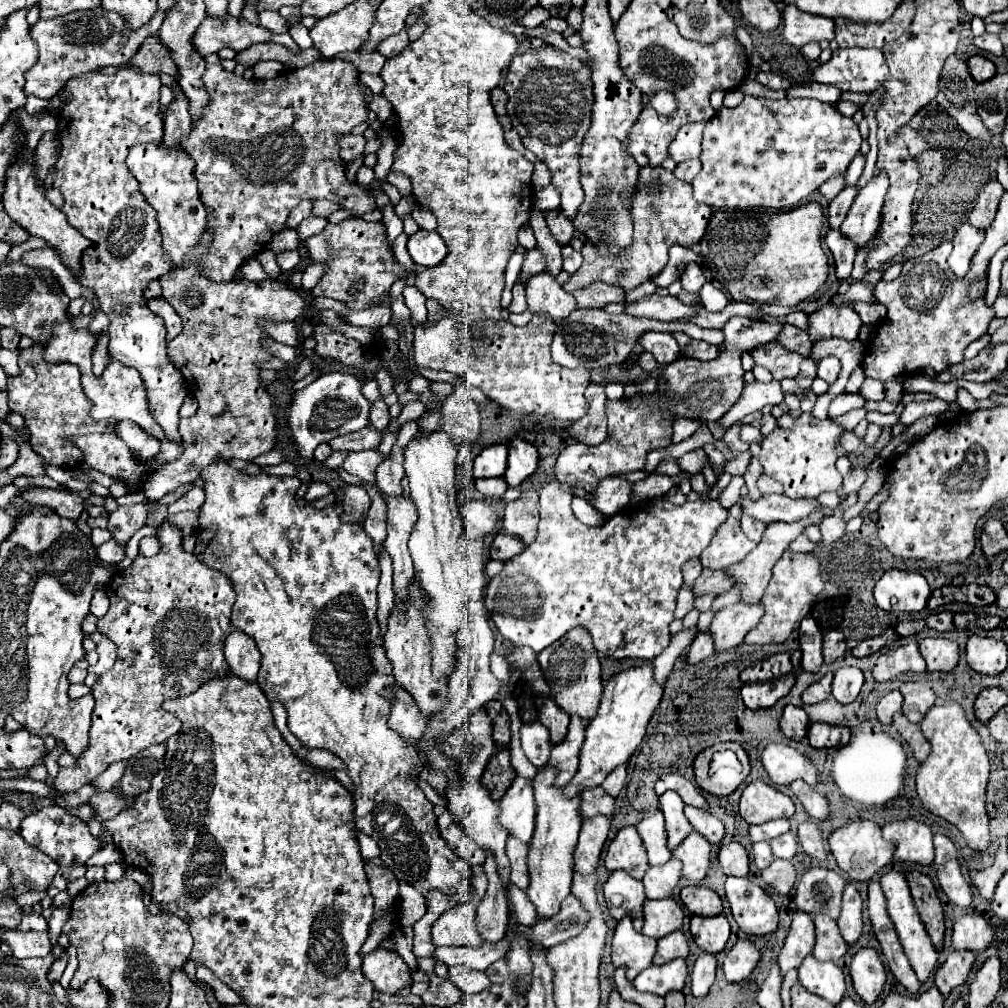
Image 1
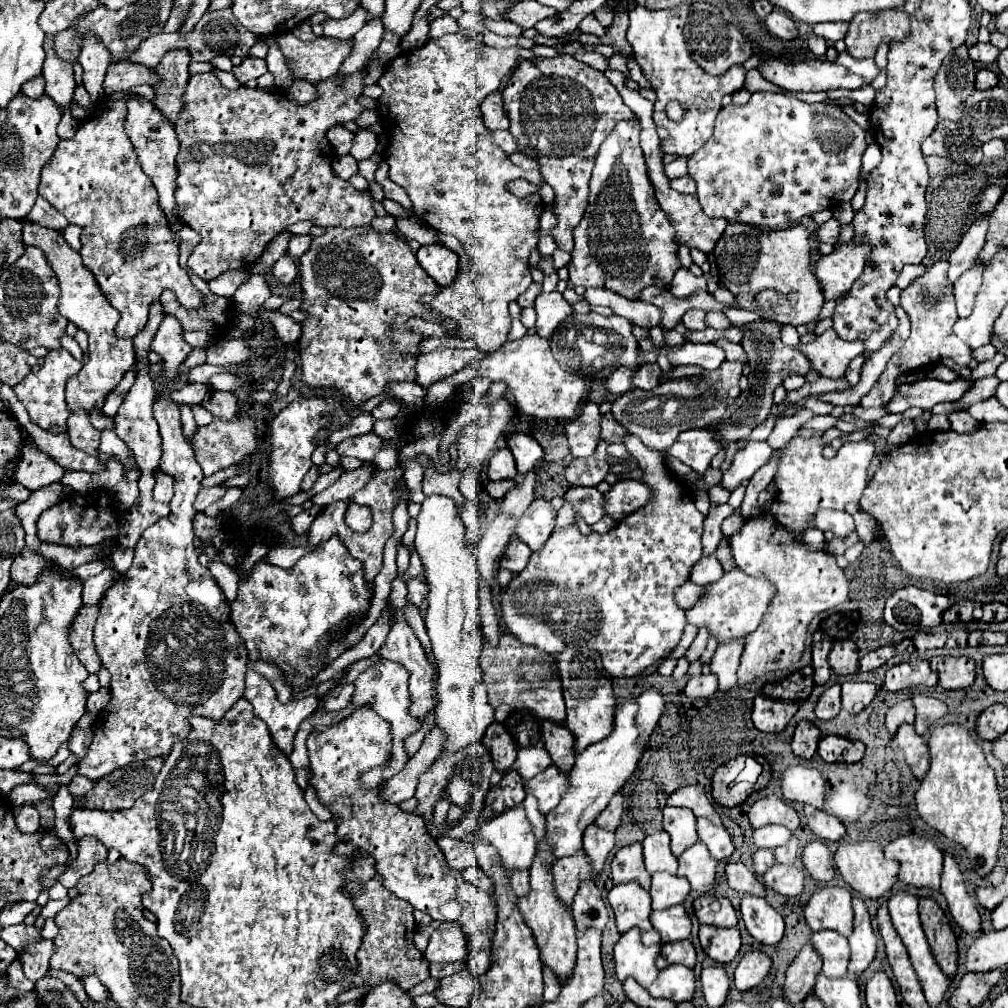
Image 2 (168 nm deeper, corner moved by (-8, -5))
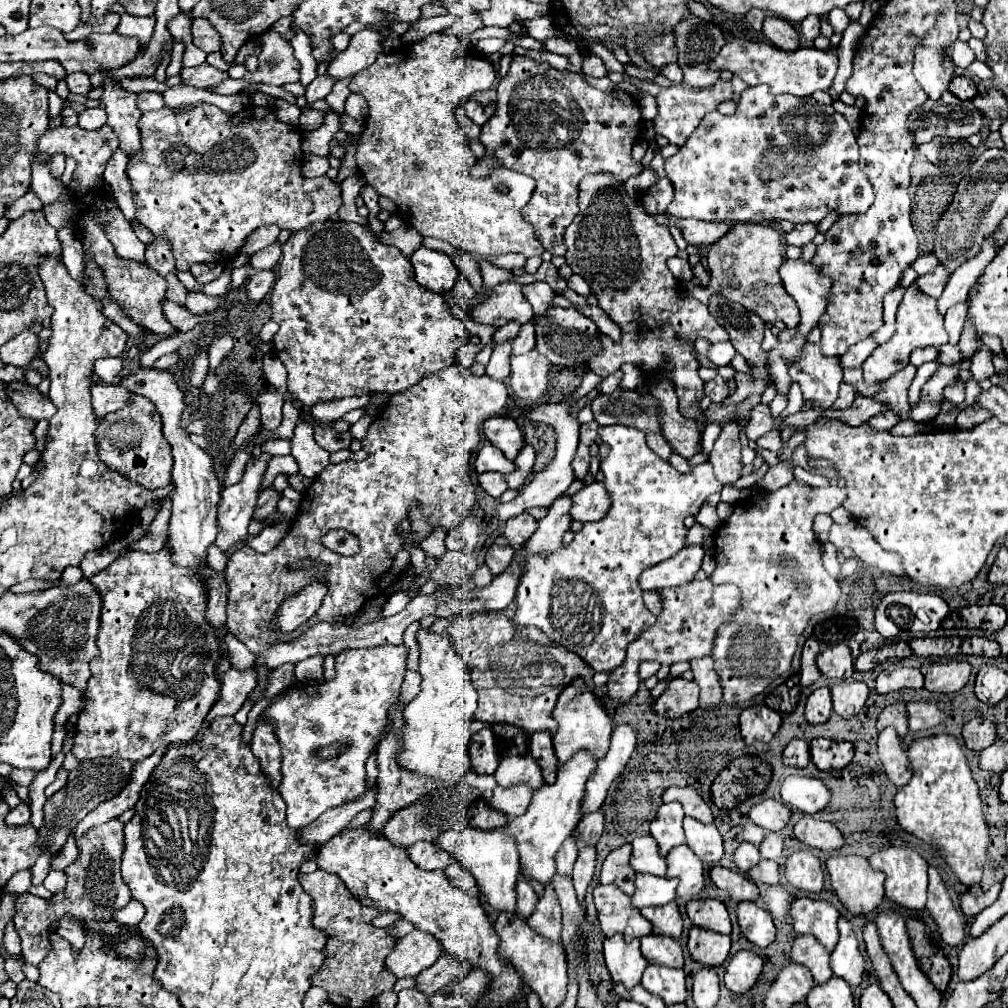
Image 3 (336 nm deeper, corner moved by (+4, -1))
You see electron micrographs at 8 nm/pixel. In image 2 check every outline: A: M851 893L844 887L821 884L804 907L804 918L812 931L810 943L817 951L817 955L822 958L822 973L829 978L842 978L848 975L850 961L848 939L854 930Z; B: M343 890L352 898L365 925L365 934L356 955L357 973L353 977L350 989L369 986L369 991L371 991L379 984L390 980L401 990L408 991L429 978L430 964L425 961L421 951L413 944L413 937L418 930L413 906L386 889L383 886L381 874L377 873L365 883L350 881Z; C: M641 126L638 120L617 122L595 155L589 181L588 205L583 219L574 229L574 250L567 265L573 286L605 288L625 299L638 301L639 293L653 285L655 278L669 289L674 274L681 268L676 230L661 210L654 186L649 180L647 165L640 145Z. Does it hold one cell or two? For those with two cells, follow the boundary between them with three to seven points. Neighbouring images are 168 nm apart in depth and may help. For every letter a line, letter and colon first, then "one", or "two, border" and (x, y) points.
A: two, border (812, 933), (820, 929), (833, 929), (847, 939)
B: one
C: one

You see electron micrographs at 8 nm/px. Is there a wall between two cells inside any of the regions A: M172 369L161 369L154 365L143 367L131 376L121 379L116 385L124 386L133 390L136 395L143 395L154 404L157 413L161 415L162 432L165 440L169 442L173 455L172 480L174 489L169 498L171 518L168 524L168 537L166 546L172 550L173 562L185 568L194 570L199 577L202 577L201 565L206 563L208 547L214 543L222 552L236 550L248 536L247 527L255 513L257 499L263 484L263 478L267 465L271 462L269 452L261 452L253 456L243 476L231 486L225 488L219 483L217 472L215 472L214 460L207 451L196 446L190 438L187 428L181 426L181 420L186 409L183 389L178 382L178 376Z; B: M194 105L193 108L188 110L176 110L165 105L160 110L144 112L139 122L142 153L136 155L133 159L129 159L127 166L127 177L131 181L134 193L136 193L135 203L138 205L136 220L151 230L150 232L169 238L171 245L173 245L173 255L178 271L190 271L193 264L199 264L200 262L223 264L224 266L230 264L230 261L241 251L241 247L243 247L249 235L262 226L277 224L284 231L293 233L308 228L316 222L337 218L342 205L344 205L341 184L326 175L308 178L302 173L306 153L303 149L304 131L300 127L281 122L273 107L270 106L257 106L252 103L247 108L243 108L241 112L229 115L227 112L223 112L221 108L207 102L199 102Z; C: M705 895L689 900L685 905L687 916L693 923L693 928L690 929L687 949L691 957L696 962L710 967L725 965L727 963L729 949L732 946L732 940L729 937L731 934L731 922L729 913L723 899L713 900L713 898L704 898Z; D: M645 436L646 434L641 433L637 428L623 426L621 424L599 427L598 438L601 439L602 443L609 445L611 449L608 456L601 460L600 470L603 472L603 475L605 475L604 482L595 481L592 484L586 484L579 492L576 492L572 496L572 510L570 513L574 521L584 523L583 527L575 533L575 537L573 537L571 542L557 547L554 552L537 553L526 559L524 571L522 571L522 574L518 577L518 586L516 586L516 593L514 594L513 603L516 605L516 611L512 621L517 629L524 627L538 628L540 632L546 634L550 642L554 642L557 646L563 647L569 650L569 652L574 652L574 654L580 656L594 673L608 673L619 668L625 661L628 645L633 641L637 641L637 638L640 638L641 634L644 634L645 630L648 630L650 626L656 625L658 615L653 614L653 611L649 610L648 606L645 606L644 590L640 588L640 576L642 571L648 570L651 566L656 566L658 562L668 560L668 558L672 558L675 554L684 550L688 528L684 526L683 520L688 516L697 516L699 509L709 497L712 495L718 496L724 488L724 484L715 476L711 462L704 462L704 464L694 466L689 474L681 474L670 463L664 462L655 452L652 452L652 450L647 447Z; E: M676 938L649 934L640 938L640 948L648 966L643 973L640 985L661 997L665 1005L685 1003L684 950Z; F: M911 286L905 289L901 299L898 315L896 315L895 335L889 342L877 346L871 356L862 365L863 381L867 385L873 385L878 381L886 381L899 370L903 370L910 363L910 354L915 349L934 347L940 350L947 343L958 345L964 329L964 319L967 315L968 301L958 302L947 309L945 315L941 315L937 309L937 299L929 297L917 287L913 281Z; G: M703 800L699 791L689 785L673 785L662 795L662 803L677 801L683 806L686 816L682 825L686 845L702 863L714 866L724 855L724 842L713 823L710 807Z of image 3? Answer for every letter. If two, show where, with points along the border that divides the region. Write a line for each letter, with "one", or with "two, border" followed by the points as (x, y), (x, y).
A: two, border (223, 488), (217, 505), (217, 533), (214, 543)
B: one
C: two, border (693, 925), (711, 929), (728, 935)
D: two, border (604, 482), (606, 490), (610, 495), (608, 510), (601, 519), (584, 523)
E: two, border (648, 965), (655, 963), (670, 967), (680, 967), (682, 969)
F: two, border (944, 315), (943, 326), (948, 335), (949, 342)
G: two, border (686, 816), (692, 816), (705, 823), (712, 823)

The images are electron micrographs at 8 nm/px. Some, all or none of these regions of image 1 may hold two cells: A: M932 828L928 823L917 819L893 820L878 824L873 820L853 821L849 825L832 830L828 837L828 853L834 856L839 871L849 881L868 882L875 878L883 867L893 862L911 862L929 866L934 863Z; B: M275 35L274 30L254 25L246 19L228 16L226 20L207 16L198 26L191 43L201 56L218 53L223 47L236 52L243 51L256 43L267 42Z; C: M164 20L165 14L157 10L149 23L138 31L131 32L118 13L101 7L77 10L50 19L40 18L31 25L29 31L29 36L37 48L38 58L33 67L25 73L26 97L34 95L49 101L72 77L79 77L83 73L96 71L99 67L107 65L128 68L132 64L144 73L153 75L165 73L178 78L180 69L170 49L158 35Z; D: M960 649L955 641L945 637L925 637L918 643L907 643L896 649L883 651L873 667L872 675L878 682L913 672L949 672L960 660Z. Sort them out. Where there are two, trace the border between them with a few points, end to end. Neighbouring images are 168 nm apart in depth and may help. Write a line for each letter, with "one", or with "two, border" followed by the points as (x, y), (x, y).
A: two, border (881, 825), (881, 834), (893, 844), (893, 861)
B: one
C: two, border (157, 34), (151, 34), (138, 47), (131, 57), (130, 63)
D: two, border (917, 643), (918, 651), (925, 661), (926, 672)

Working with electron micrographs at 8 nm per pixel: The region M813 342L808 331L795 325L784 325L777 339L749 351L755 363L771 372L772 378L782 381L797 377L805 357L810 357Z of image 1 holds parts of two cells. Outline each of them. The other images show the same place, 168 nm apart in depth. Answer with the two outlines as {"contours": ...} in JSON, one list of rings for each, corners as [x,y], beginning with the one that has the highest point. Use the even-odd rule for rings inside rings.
{"contours":[[[[785,324],[776,340],[778,344],[783,345],[783,348],[790,349],[790,352],[797,352],[803,358],[810,357],[813,342],[810,341],[808,331],[795,327],[795,325]]],[[[777,340],[764,343],[758,348],[748,352],[755,363],[762,365],[771,372],[772,378],[782,381],[785,378],[797,377],[804,358],[797,352],[783,348]]]]}

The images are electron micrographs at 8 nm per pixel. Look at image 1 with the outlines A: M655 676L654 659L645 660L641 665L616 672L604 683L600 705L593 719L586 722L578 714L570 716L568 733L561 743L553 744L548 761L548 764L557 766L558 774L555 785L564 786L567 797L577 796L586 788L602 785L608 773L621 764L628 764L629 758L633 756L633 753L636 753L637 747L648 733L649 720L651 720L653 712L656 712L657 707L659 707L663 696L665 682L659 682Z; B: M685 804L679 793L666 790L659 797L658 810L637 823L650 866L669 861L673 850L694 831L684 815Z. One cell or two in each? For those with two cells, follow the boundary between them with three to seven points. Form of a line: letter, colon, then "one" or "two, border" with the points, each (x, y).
A: two, border (588, 722), (585, 727), (584, 740), (580, 747), (577, 770), (568, 783), (563, 785)
B: two, border (657, 810), (663, 815), (666, 842), (672, 851)

